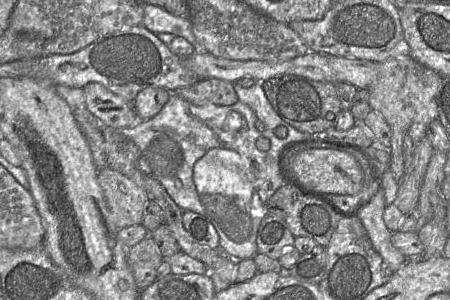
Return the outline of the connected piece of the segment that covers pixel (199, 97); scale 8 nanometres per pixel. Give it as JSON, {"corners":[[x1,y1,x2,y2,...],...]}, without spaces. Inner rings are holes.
{"corners":[[219,78,201,79,174,93,198,106,207,104,230,106,239,100,233,83]]}

